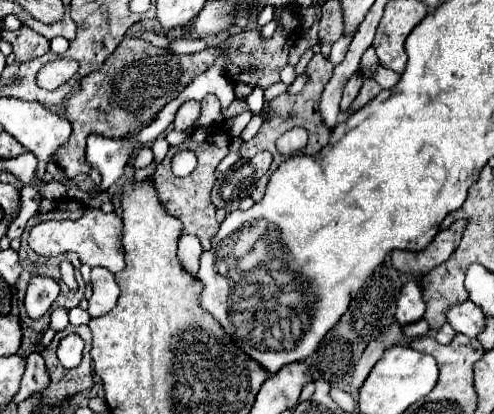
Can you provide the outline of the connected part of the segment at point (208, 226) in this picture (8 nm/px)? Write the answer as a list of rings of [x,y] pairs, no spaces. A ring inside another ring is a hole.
[[[195,134],[193,140],[189,140],[185,144],[185,148],[189,148],[189,150],[193,150],[197,154],[197,168],[189,176],[177,178],[171,172],[171,158],[173,158],[173,148],[171,148],[167,158],[157,166],[155,190],[157,190],[157,196],[161,200],[161,206],[165,206],[167,214],[171,214],[171,216],[175,216],[175,218],[179,218],[183,222],[183,232],[181,234],[195,234],[201,240],[203,250],[209,250],[213,236],[219,230],[219,222],[215,220],[215,210],[213,210],[213,206],[209,206],[209,190],[213,188],[213,182],[215,182],[213,172],[217,170],[219,162],[227,156],[229,144],[215,146],[215,144],[209,144],[203,136]],[[195,138],[197,138],[197,142],[195,142]]]

